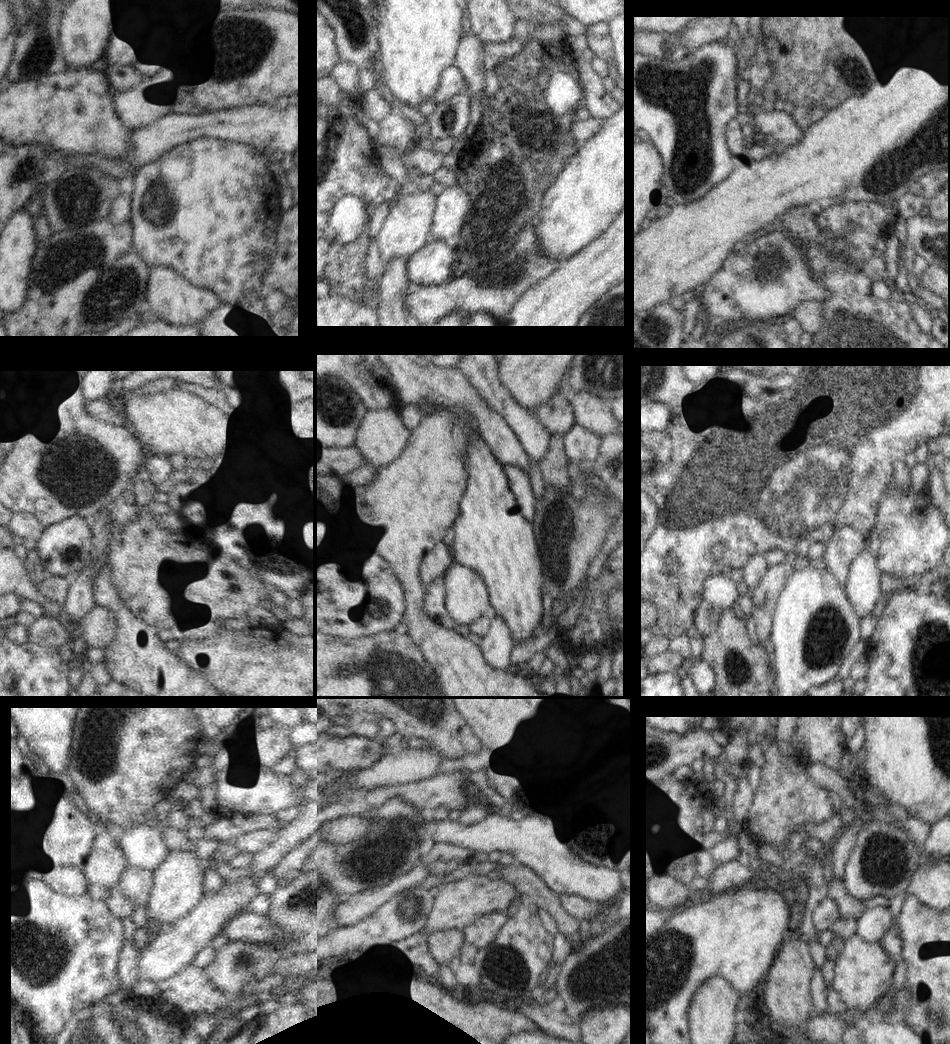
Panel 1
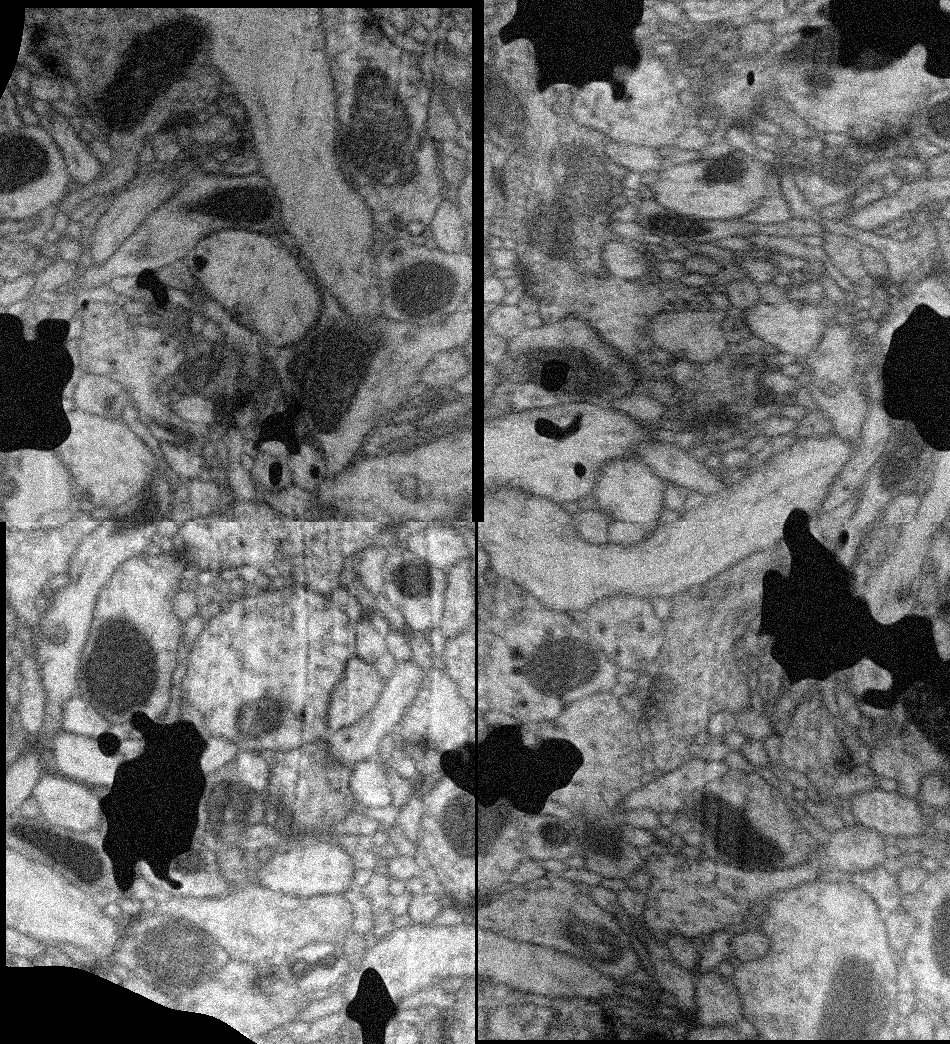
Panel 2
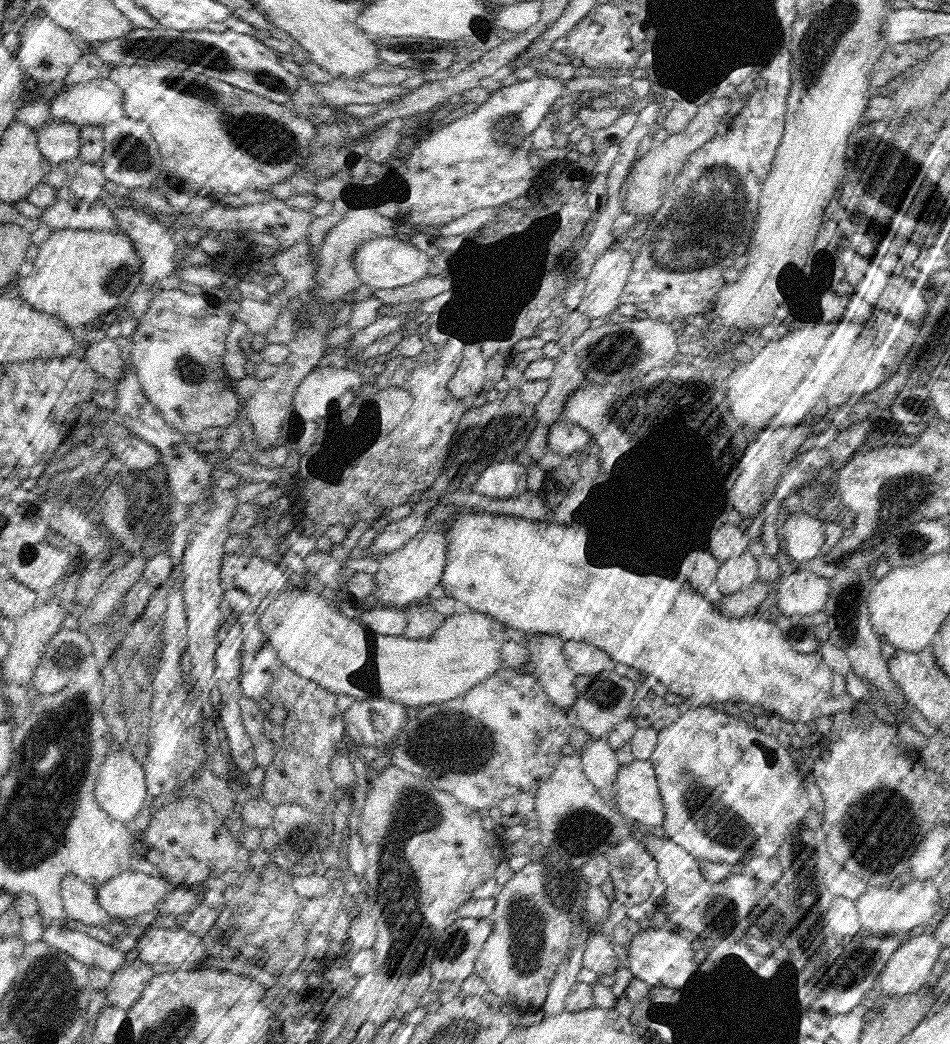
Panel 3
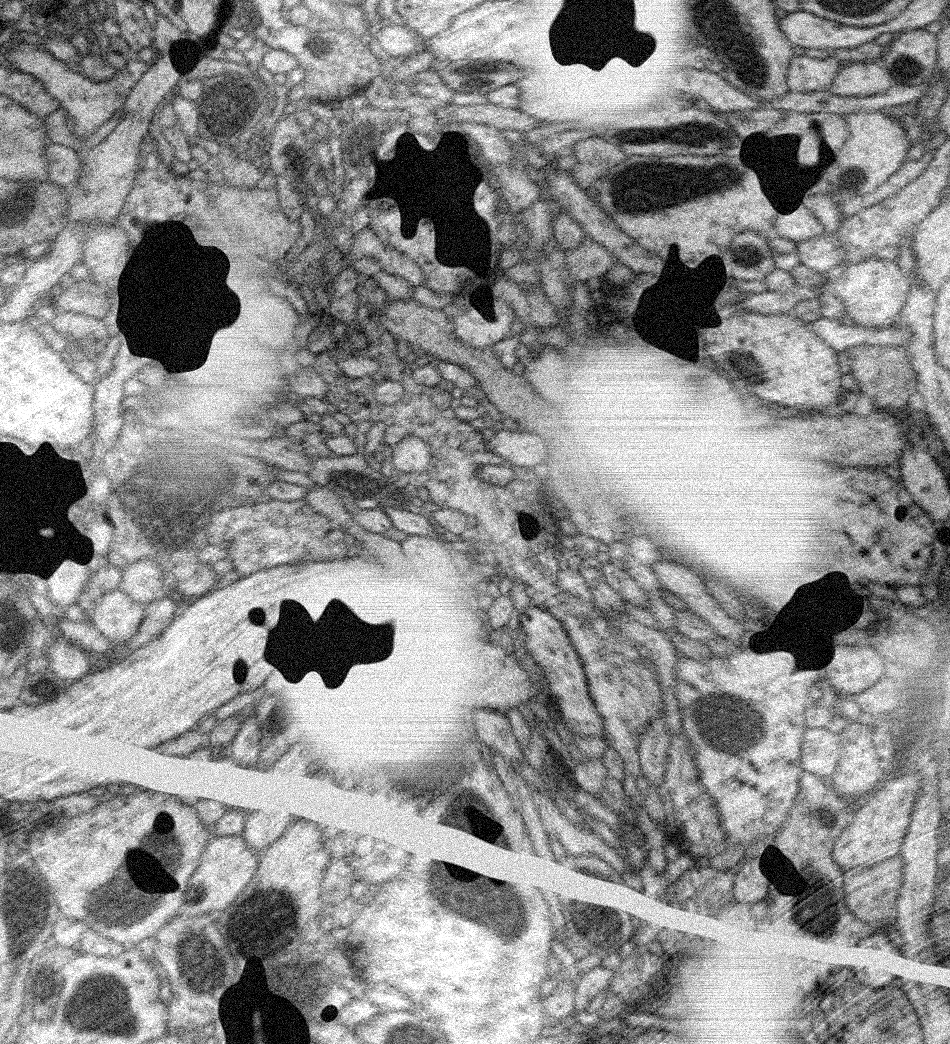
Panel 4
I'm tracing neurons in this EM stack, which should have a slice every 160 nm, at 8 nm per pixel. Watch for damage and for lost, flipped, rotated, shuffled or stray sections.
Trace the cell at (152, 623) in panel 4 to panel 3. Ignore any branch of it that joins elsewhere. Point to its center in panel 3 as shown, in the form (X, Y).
(699, 569)

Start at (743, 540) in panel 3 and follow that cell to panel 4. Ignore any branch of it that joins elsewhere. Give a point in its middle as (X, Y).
(142, 580)

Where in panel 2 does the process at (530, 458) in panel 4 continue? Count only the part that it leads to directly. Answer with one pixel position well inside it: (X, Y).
(793, 327)

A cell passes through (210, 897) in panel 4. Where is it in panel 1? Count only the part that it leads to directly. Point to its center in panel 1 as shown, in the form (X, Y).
(168, 298)

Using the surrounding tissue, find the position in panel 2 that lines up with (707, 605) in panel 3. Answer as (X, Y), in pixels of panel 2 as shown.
(287, 486)

